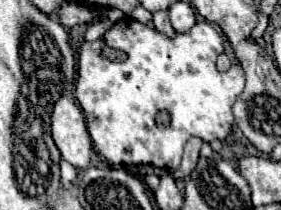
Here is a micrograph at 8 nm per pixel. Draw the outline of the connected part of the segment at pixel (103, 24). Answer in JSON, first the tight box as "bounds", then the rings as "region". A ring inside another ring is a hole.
{"bounds":[85,19,113,41],"region":[[[102,19],[96,23],[90,25],[85,33],[86,41],[95,41],[100,39],[107,30],[111,28],[113,23],[108,19]]]}

